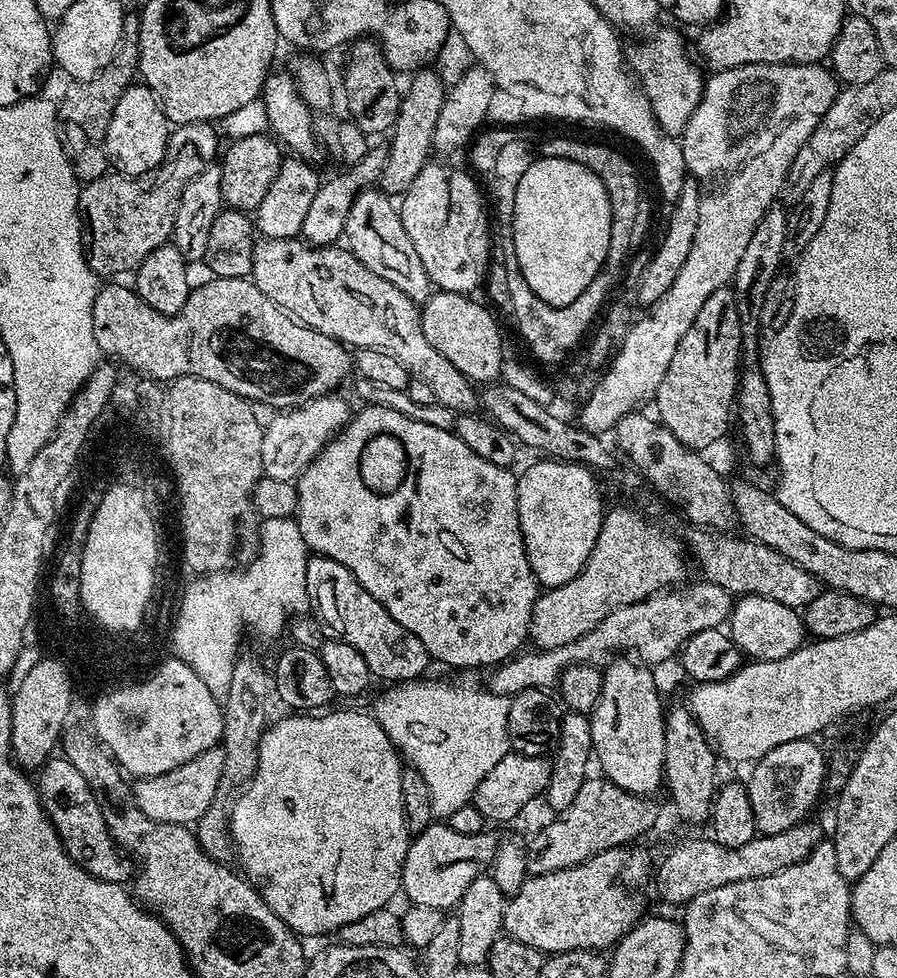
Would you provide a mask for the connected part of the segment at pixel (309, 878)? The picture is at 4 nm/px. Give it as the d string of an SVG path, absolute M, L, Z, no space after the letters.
M332 712L323 714L284 714L281 720L267 725L258 737L254 748L256 773L248 784L248 792L244 792L230 808L230 835L234 845L234 856L240 859L239 871L243 873L249 884L259 892L261 898L286 922L286 926L301 937L320 936L323 932L339 933L342 926L350 926L350 922L358 922L358 918L366 918L366 914L374 914L374 910L388 908L396 892L401 891L404 875L404 859L408 853L410 833L408 823L404 821L404 795L402 794L402 757L392 745L392 739L382 730L375 716L364 712Z

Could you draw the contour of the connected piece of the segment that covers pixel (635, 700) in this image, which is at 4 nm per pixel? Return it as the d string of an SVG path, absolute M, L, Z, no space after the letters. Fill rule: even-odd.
M635 659L616 660L608 669L603 669L601 696L590 713L590 732L592 734L592 751L594 760L600 763L600 768L607 779L622 790L633 792L635 796L647 797L662 784L664 775L664 726L666 708L660 705L662 693L655 686L652 677L653 669L641 666Z

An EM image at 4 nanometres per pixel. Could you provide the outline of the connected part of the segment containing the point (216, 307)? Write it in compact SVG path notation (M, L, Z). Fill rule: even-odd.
M217 276L209 279L209 284L204 284L201 288L193 287L189 291L186 302L182 306L180 312L164 313L155 310L145 300L141 299L135 292L133 287L122 286L120 284L101 285L94 300L94 309L91 310L91 317L93 319L94 338L98 342L98 346L103 355L116 356L120 361L130 366L137 375L147 377L157 382L171 382L180 376L201 376L210 382L214 382L218 386L228 388L232 392L244 397L249 402L260 401L268 403L277 410L289 410L303 407L304 404L310 403L320 396L326 396L337 391L336 387L347 378L351 372L354 372L354 356L352 356L347 347L340 341L322 334L318 330L308 328L306 325L300 323L299 320L293 320L288 313L283 312L278 305L270 302L270 298L266 298L266 294L262 294L262 290L258 290L258 286L251 279L239 276L238 278L222 278Z

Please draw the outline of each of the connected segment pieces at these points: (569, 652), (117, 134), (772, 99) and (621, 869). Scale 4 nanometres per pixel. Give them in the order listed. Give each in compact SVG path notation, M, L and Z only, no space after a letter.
M703 583L692 584L689 588L680 586L675 590L664 590L655 596L648 597L647 600L640 601L635 606L618 608L606 617L599 628L578 638L572 644L561 648L525 651L523 654L513 656L511 660L499 665L491 673L493 674L492 684L490 684L491 692L511 698L517 696L522 690L551 689L551 684L553 687L557 683L564 669L573 665L591 665L597 662L596 660L602 659L607 654L610 644L615 644L618 648L636 648L635 655L648 666L655 666L663 660L673 659L694 634L702 630L720 628L723 620L725 623L732 615L733 593L727 592L725 588L717 584Z
M134 82L116 99L112 115L108 117L106 150L108 163L119 175L135 178L153 172L168 152L170 121L160 104L160 98L143 82Z
M820 62L771 66L740 64L737 68L725 68L707 77L700 105L682 133L685 166L700 189L698 230L694 234L692 249L670 290L666 290L664 297L647 309L648 316L631 325L600 377L599 387L593 390L588 400L583 401L581 408L584 409L580 412L578 424L585 432L611 433L620 419L655 397L682 336L692 327L699 310L716 290L725 287L729 283L727 280L736 276L738 262L742 262L750 234L754 234L768 208L777 203L776 195L781 195L793 158L810 134L814 134L818 122L838 95L837 77L824 66Z
M621 846L618 848L608 848L604 852L599 852L591 856L589 860L583 860L580 864L575 864L569 868L562 870L554 870L547 872L541 876L529 875L524 885L517 893L504 905L504 932L509 936L513 936L518 942L526 942L526 946L534 946L539 952L545 954L555 954L558 952L569 952L570 950L578 950L579 948L587 948L589 950L608 950L611 949L623 936L630 931L641 919L640 912L640 896L636 892L631 892L628 888L640 888L648 880L648 860L644 857L644 852L640 848L632 848L636 846Z

